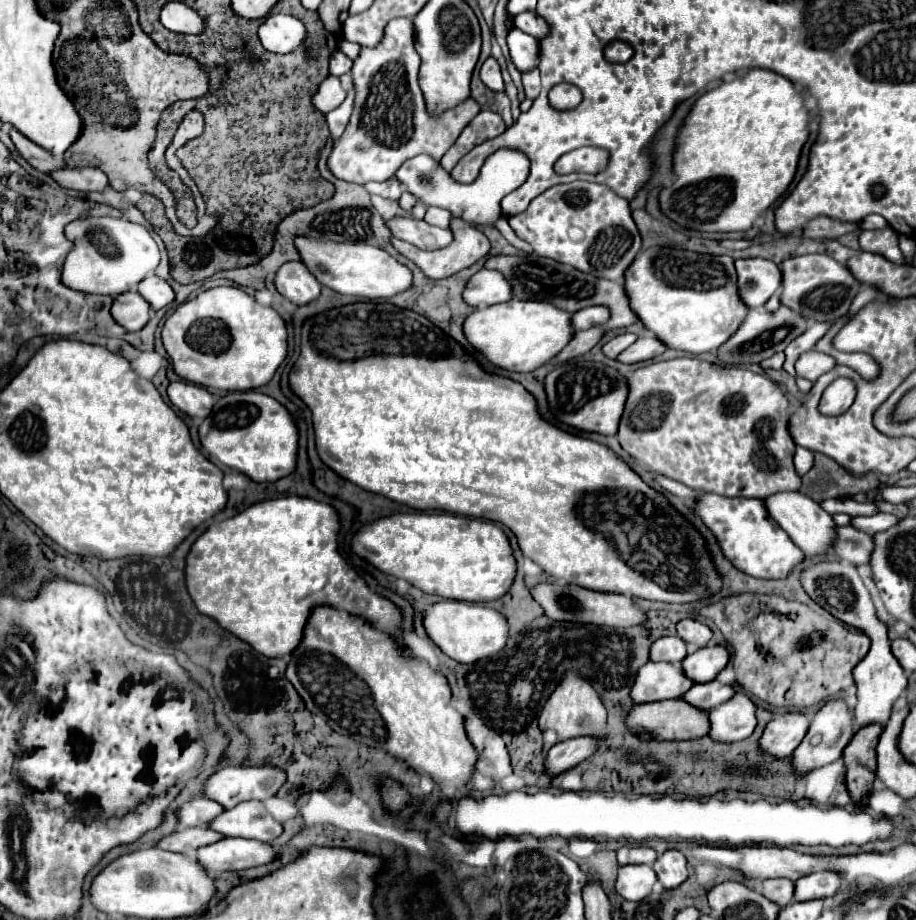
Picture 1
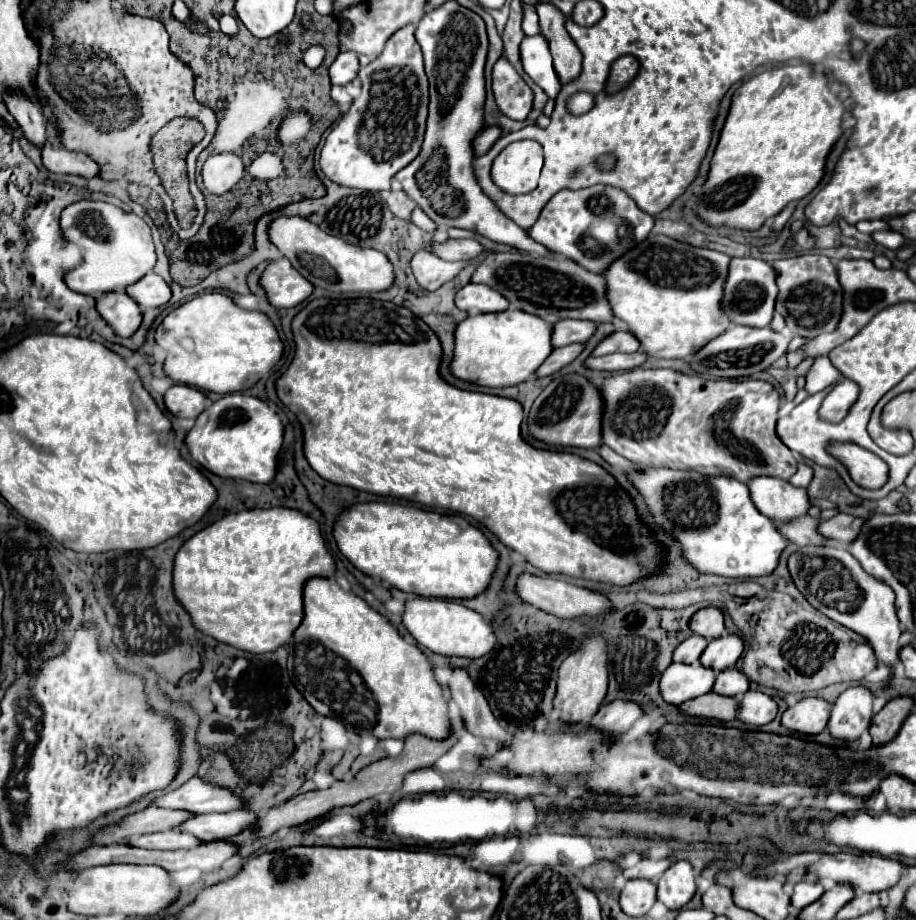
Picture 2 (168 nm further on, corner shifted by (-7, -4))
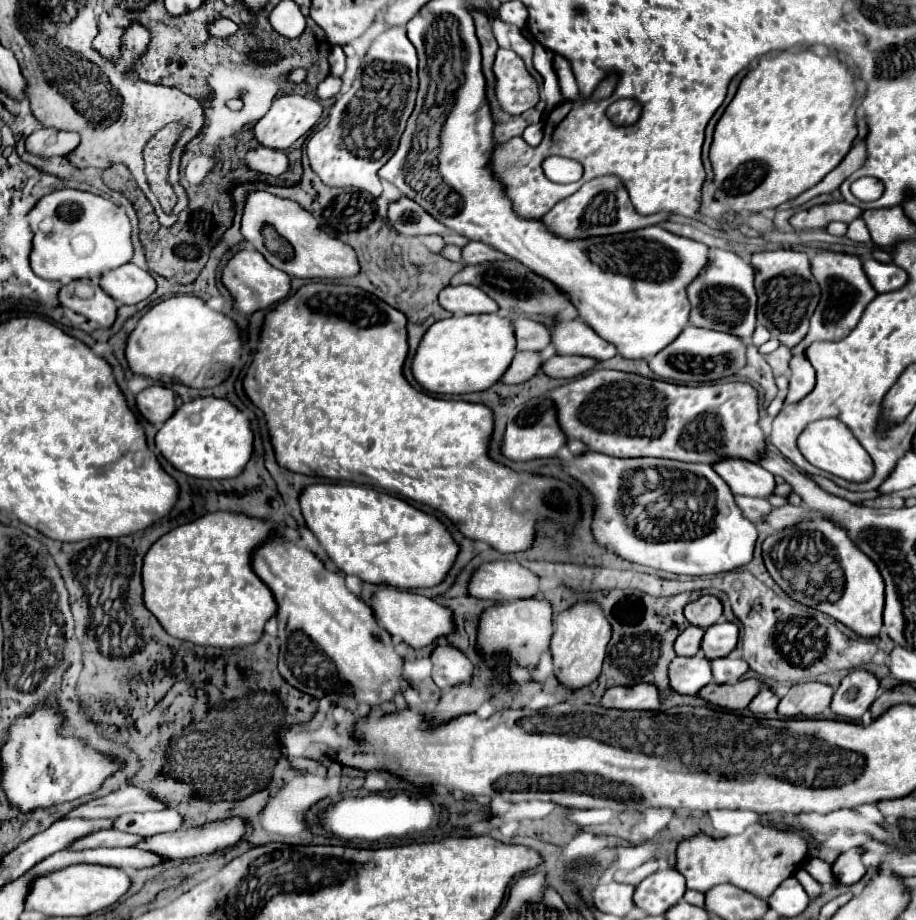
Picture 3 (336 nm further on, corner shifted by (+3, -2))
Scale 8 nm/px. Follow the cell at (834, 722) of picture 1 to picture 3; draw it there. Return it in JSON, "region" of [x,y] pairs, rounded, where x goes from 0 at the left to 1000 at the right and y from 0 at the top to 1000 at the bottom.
{"region":[[[929,728],[914,748],[907,772],[922,783],[940,783],[942,774],[955,763],[960,739],[947,728]]]}

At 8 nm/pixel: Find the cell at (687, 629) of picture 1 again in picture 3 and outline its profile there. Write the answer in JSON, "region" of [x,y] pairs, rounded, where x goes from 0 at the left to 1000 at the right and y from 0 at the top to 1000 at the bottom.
{"region":[[[770,646],[770,648],[765,648],[759,654],[748,659],[748,672],[757,680],[763,680],[767,685],[783,678],[787,674],[787,670],[789,670],[789,657],[783,648]]]}

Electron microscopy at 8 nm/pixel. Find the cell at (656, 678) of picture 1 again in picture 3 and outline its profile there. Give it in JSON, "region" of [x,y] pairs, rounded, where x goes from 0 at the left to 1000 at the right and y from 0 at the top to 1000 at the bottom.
{"region":[[[767,709],[761,713],[739,713],[730,724],[733,748],[741,754],[761,754],[776,741],[776,720]]]}

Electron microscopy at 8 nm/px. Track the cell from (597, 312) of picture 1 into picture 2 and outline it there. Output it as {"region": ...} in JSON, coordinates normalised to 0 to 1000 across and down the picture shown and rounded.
{"region":[[[610,348],[604,354],[604,376],[619,376],[626,372],[641,372],[650,363],[652,352],[645,348]]]}

